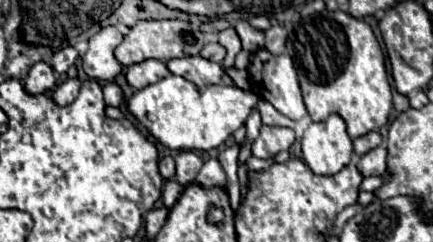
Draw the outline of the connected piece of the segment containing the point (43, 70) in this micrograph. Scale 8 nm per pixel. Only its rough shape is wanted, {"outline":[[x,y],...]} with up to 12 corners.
{"outline":[[37,62],[23,80],[27,94],[53,90],[57,84],[49,64]]}

